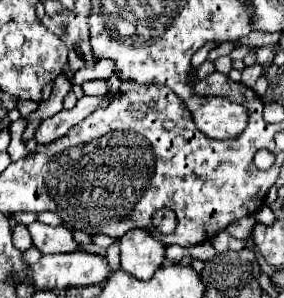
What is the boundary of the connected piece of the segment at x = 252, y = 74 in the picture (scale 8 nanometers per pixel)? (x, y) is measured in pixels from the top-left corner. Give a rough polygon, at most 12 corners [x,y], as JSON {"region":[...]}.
{"region":[[259,63],[245,67],[241,81],[253,87],[263,73]]}

